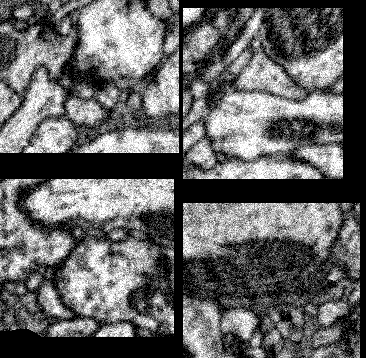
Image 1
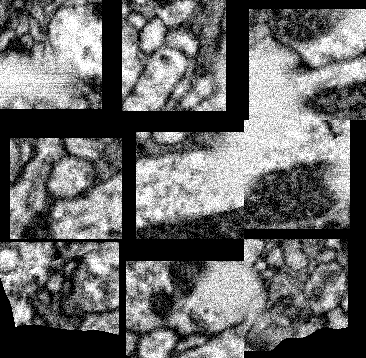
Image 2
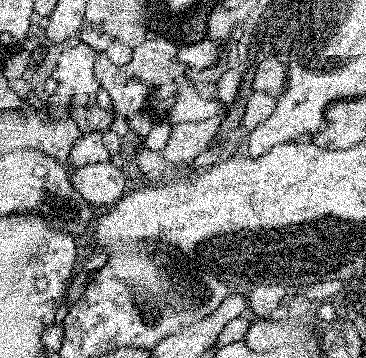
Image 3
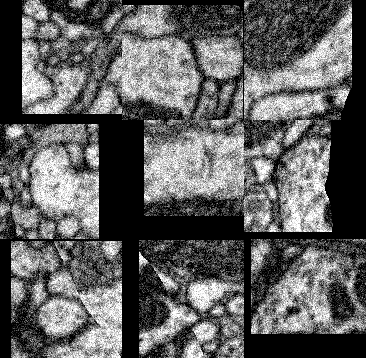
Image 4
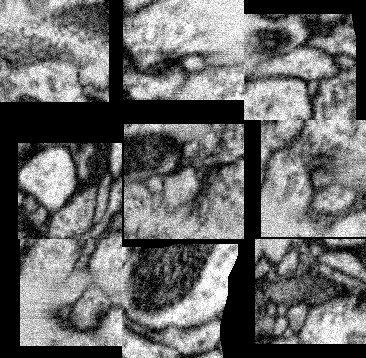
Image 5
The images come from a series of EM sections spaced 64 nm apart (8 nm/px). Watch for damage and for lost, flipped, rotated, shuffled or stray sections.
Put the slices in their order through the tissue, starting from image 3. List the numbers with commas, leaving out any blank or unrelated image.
3, 4, 2, 1, 5

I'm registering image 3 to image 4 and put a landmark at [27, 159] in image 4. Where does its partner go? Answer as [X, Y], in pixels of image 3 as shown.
[50, 66]

